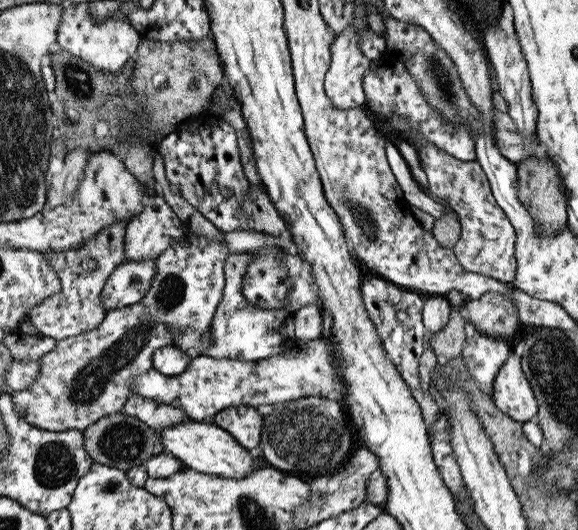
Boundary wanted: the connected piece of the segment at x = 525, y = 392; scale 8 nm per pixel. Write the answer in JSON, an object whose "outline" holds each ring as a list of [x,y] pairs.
{"outline":[[[518,349],[510,351],[506,363],[496,373],[494,391],[490,397],[494,399],[496,407],[504,411],[508,417],[520,423],[528,423],[530,419],[536,419],[538,403],[532,395],[532,385],[524,377],[518,355]]]}

